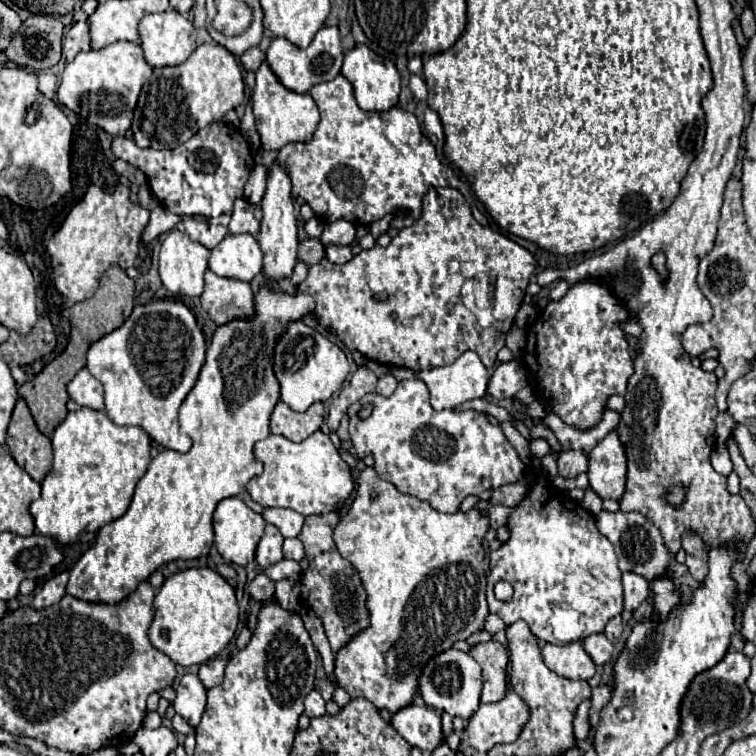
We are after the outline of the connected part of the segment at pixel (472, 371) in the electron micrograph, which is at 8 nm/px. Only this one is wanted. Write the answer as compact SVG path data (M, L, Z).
M474 351L462 353L452 365L420 371L418 377L428 385L434 409L454 409L464 401L484 397L488 387L488 371Z

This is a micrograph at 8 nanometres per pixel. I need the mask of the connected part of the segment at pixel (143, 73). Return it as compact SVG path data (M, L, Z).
M118 41L98 51L80 51L74 61L66 63L58 87L58 101L86 121L102 127L110 135L124 135L134 117L134 107L142 85L152 75L152 67L144 61L142 47L130 41Z

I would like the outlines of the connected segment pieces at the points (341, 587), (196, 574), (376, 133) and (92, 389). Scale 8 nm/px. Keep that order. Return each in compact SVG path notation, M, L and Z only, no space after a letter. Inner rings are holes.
M326 513L326 515L308 515L304 521L304 527L298 535L298 539L304 543L306 559L310 561L310 567L302 573L302 601L308 609L316 613L316 617L322 621L326 637L330 641L332 653L336 655L354 635L364 631L370 623L370 613L366 611L366 591L362 587L360 575L356 567L346 561L332 539L334 527L340 521L338 513Z
M194 567L174 573L154 597L154 619L148 637L156 649L178 665L200 665L216 657L234 637L238 627L238 603L234 587L210 567Z
M344 75L314 85L310 95L320 109L320 123L312 139L306 143L288 143L278 151L278 157L286 163L286 169L292 177L292 195L302 197L322 223L346 219L354 225L370 225L382 219L386 213L410 209L410 215L396 217L390 223L396 229L404 229L420 219L422 197L430 187L456 187L464 197L472 197L470 185L460 181L452 167L438 159L434 145L422 135L420 123L412 113L400 107L392 107L390 111L362 111L354 99L352 85Z
M80 369L76 377L68 383L68 395L82 407L90 409L104 409L104 389L98 379L94 379L88 369Z

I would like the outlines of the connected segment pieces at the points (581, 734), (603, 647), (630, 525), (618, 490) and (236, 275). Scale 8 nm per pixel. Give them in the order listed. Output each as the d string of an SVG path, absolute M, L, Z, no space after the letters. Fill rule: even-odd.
M590 699L582 701L578 711L576 711L576 719L574 719L574 733L578 739L586 739L590 733L590 719L588 719L588 711L590 711Z
M596 633L596 635L590 635L584 639L584 651L592 657L592 661L596 665L604 665L612 659L612 653L614 653L614 645L602 635L602 633Z
M600 511L600 513L596 515L596 527L598 527L598 531L600 531L602 535L606 535L606 537L610 539L610 543L614 545L622 573L634 571L634 573L642 575L642 577L648 579L648 581L652 581L652 579L668 573L668 571L670 571L672 577L684 575L682 571L686 571L686 569L680 569L680 567L684 567L684 565L676 563L674 555L666 549L658 527L656 527L654 523L650 523L644 515L640 515L640 513L622 513L622 511L616 511L616 513Z
M608 433L588 453L588 483L602 499L618 501L626 487L626 455L618 433Z
M226 235L212 251L208 267L220 275L240 281L252 281L262 271L262 251L254 235Z

